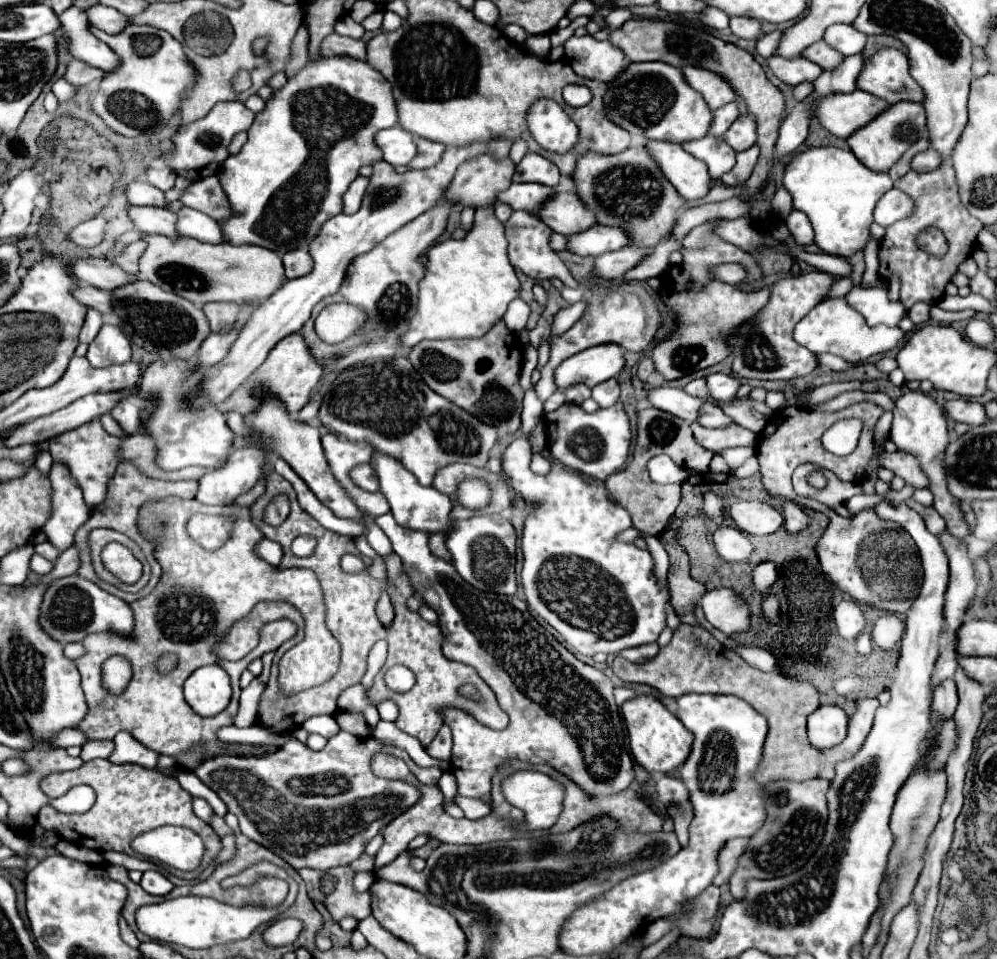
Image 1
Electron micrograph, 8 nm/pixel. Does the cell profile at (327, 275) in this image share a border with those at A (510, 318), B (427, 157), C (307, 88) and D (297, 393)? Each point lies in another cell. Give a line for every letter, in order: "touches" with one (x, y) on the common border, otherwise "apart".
A: apart
B: touches (428, 167)
C: touches (321, 227)
D: touches (257, 367)

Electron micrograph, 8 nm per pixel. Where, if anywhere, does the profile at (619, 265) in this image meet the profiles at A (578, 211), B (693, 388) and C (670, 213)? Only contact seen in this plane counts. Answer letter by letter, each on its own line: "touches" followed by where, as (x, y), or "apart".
A: apart
B: apart
C: touches (641, 246)

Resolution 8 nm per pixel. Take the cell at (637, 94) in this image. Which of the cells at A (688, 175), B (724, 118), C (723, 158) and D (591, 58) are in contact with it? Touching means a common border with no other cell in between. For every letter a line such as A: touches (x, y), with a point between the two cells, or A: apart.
A: touches (662, 140)
B: touches (710, 122)
C: touches (694, 139)
D: touches (619, 73)

